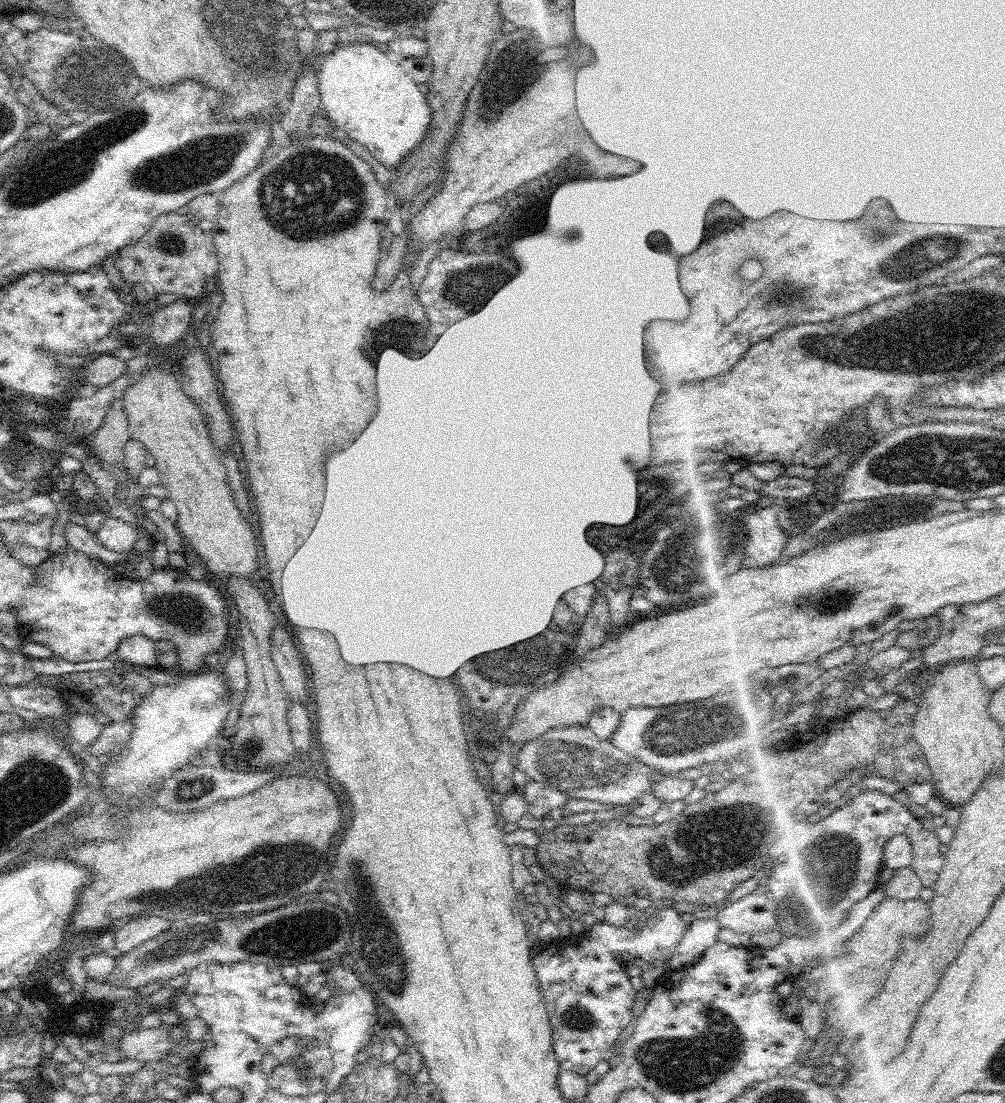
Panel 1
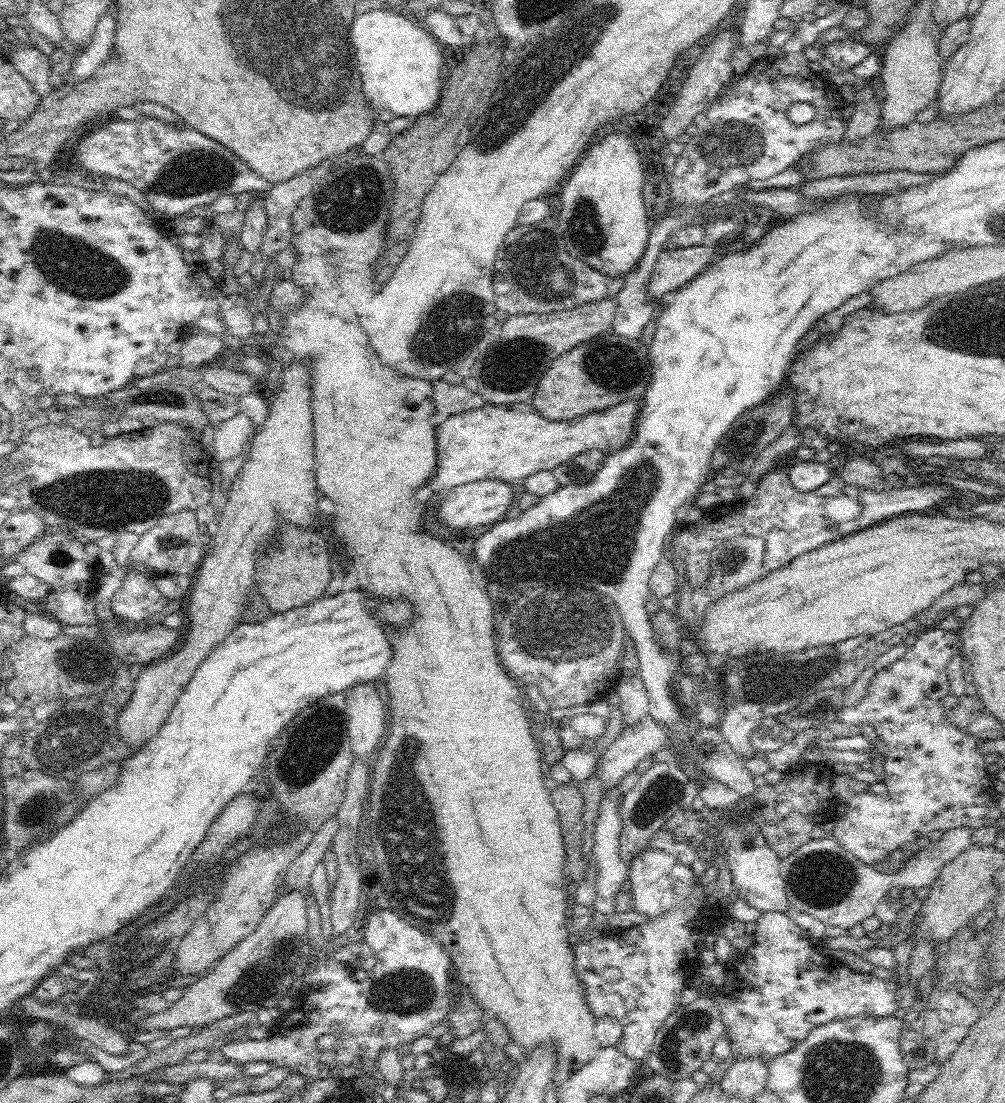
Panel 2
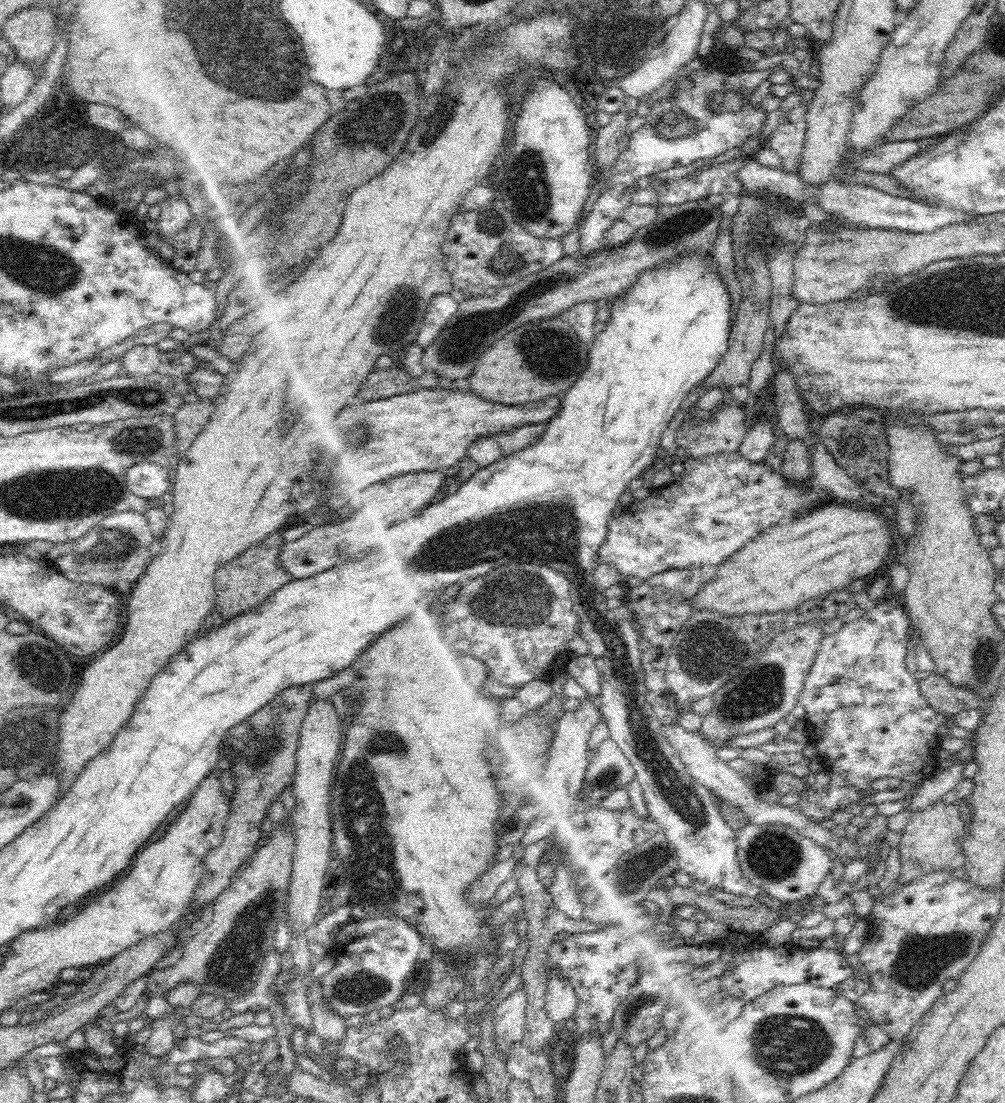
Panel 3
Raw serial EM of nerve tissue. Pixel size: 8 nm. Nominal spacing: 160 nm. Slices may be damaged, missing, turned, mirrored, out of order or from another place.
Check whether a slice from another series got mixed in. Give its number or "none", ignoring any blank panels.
none

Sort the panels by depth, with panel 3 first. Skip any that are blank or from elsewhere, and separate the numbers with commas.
3, 2, 1

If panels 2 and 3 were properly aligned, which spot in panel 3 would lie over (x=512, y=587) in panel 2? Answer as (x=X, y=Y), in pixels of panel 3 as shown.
(x=459, y=569)

